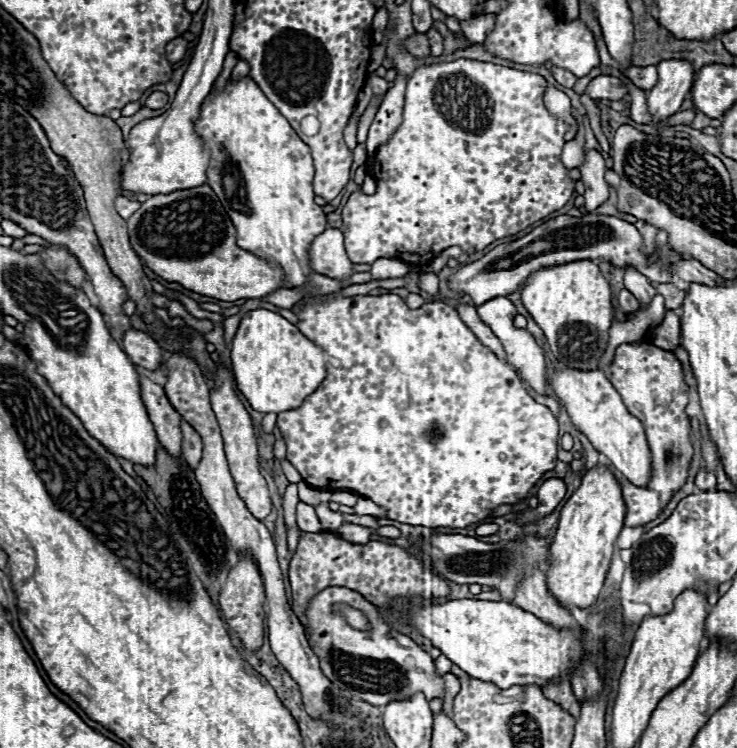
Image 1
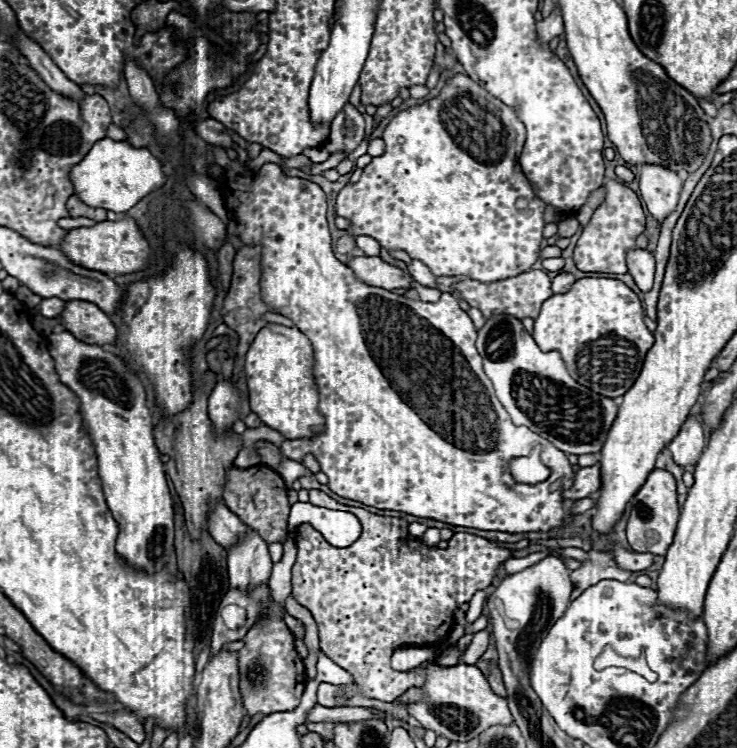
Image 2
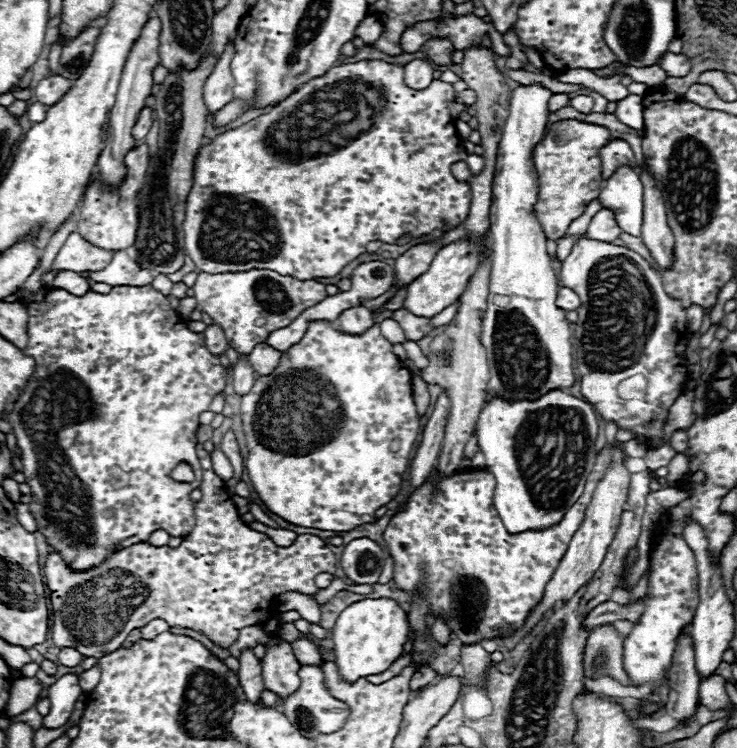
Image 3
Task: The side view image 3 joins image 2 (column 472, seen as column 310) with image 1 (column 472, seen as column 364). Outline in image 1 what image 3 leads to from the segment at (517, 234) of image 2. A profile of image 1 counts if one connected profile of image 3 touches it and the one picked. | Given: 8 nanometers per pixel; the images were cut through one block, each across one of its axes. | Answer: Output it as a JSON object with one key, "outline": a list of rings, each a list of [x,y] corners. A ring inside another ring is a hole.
{"outline":[[[460,58],[460,60],[454,60],[454,62],[418,66],[412,72],[412,76],[408,80],[408,86],[406,86],[402,124],[390,136],[390,140],[378,148],[376,158],[374,158],[374,180],[378,184],[376,194],[368,196],[368,194],[362,194],[362,192],[354,192],[348,198],[348,204],[342,210],[342,220],[348,226],[348,232],[344,234],[344,244],[346,244],[348,258],[354,264],[372,264],[378,258],[400,258],[400,260],[408,262],[410,266],[424,266],[432,258],[436,258],[442,250],[446,250],[450,246],[462,246],[464,252],[482,250],[488,244],[492,244],[494,240],[504,238],[504,236],[512,236],[512,234],[528,228],[532,222],[538,222],[538,220],[546,218],[548,214],[566,206],[566,202],[574,194],[574,182],[568,178],[568,170],[560,162],[560,154],[562,154],[562,146],[564,146],[564,134],[568,132],[568,124],[552,118],[550,112],[546,110],[546,106],[544,106],[546,86],[548,84],[540,74],[530,74],[530,72],[496,66],[496,64],[490,64],[490,62],[466,60],[466,58]]]}

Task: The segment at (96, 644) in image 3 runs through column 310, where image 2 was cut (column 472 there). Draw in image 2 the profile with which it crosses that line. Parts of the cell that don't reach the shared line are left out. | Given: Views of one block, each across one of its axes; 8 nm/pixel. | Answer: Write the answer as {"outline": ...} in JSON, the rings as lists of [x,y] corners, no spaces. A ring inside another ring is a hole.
{"outline":[[[344,506],[344,510],[356,514],[362,522],[362,536],[348,548],[330,546],[310,524],[298,528],[298,556],[292,568],[292,594],[298,604],[308,608],[314,616],[320,634],[320,650],[356,678],[356,686],[360,686],[360,692],[364,696],[382,702],[394,702],[408,688],[422,686],[424,674],[394,672],[390,668],[392,648],[404,644],[438,644],[444,640],[454,628],[454,610],[462,602],[470,602],[476,590],[488,588],[492,584],[496,568],[506,562],[512,552],[492,544],[490,540],[464,532],[454,534],[446,550],[430,548],[408,534],[406,520],[370,514],[354,506]]]}

